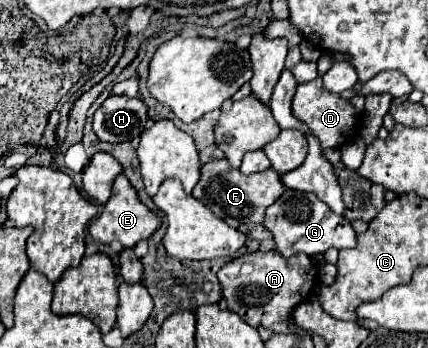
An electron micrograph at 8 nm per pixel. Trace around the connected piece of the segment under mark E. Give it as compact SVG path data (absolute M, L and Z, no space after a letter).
M120 173L120 175L114 179L110 199L104 203L102 213L90 223L88 233L92 235L92 239L96 239L96 241L100 241L100 243L118 241L122 247L130 249L130 247L134 247L140 239L148 239L150 233L154 233L158 227L160 227L160 217L158 217L156 213L152 213L152 211L138 199L134 187L132 187L132 185L128 183L128 179Z

